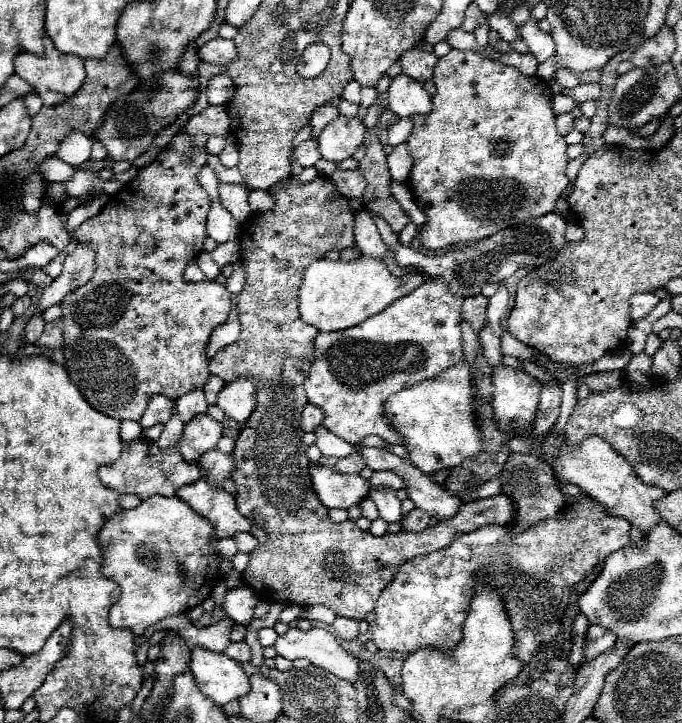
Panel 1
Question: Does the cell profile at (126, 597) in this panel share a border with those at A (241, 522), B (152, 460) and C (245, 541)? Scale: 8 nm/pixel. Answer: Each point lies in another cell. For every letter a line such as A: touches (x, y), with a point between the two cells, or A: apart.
A: touches (204, 517)
B: touches (158, 494)
C: touches (235, 543)

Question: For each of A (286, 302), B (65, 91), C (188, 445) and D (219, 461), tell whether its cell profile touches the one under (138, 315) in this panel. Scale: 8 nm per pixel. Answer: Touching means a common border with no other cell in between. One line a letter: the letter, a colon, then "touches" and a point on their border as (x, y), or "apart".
A: touches (208, 368)
B: apart
C: touches (193, 417)
D: apart

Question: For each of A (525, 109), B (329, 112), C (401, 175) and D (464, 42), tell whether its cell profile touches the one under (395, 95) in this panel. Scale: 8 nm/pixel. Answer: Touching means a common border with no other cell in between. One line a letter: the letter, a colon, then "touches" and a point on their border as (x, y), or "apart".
A: touches (428, 112)
B: apart
C: apart
D: apart

